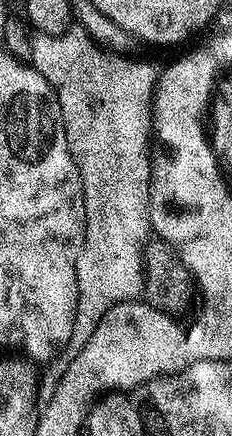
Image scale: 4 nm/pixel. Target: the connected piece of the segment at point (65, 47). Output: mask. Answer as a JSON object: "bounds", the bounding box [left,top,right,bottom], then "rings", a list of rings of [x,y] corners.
{"bounds":[38,29,158,404],"rings":[[[72,29],[68,32],[68,41],[62,43],[62,75],[58,75],[58,83],[62,83],[62,95],[56,95],[60,102],[60,116],[64,122],[66,129],[66,141],[70,153],[76,162],[76,168],[80,174],[82,181],[82,189],[84,190],[84,204],[86,205],[86,233],[84,234],[84,248],[78,257],[78,265],[76,272],[78,273],[78,309],[74,317],[74,329],[70,333],[70,341],[59,348],[57,355],[52,360],[47,362],[46,371],[41,374],[40,389],[38,401],[43,404],[50,401],[54,397],[54,392],[58,387],[58,383],[62,379],[66,370],[70,367],[70,362],[78,357],[78,353],[82,349],[82,345],[92,343],[94,336],[99,332],[100,323],[106,318],[109,313],[115,312],[116,306],[119,303],[128,303],[131,299],[140,299],[144,290],[144,249],[150,242],[150,220],[148,218],[148,182],[152,179],[152,164],[150,162],[150,124],[152,122],[152,92],[154,84],[158,78],[157,72],[152,72],[151,67],[146,63],[134,63],[124,60],[124,57],[119,57],[105,50],[102,50],[97,44],[92,42],[88,35],[85,35],[83,30]]]}

